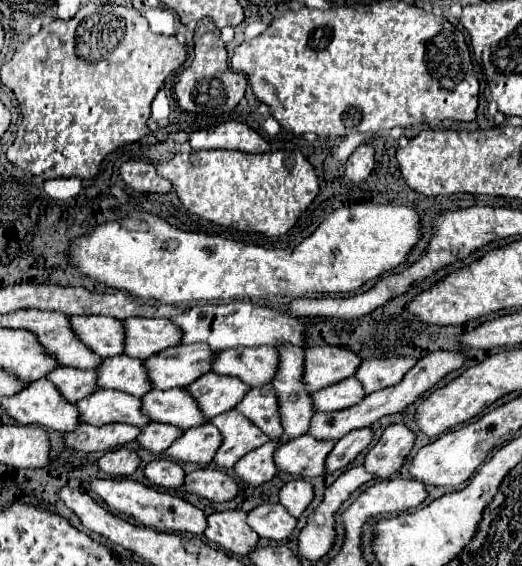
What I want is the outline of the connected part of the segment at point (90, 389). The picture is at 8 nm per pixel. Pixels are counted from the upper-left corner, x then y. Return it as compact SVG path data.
M58 367L46 379L50 379L70 403L78 403L78 399L86 399L86 395L98 391L98 371L94 369Z

